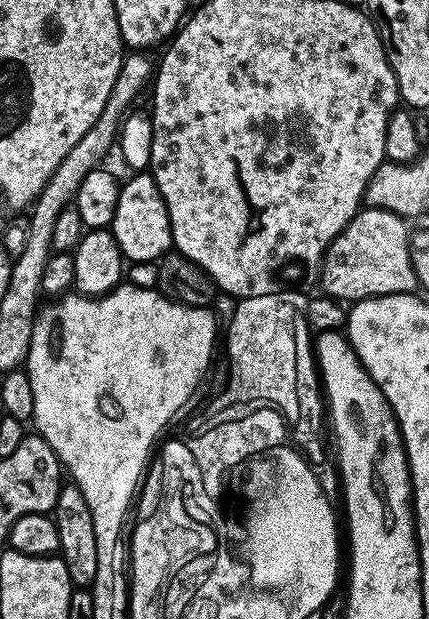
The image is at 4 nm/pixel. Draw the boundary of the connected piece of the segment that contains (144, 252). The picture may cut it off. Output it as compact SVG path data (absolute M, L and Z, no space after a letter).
M140 171L121 184L118 207L114 211L111 231L120 245L120 252L129 262L156 261L173 248L170 219L166 203L158 191L151 172Z

